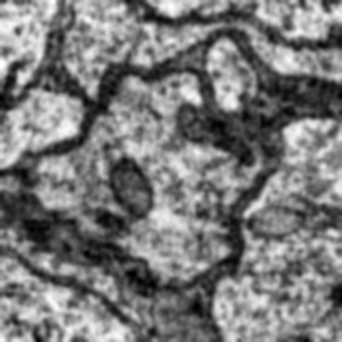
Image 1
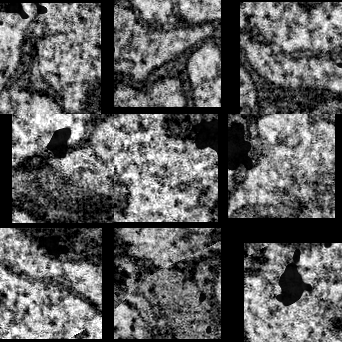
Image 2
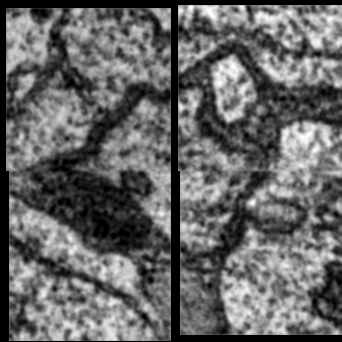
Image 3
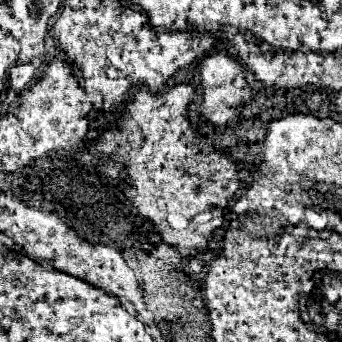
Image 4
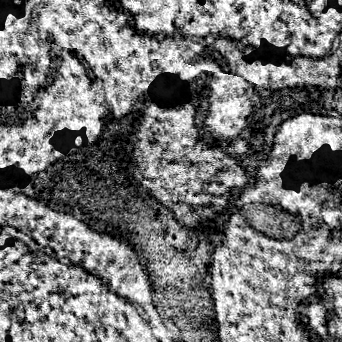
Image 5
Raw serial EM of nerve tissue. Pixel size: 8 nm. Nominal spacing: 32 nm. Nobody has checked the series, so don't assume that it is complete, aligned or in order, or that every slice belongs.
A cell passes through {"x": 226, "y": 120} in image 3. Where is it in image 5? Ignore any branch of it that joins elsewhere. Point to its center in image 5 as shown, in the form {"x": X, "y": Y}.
{"x": 234, "y": 101}

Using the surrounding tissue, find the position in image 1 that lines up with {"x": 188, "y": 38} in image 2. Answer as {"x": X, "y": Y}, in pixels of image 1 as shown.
{"x": 203, "y": 33}

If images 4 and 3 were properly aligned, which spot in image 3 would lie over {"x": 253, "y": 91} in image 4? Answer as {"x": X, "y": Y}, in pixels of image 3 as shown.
{"x": 260, "y": 95}

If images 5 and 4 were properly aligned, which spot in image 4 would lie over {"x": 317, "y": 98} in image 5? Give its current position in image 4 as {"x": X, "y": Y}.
{"x": 327, "y": 102}

